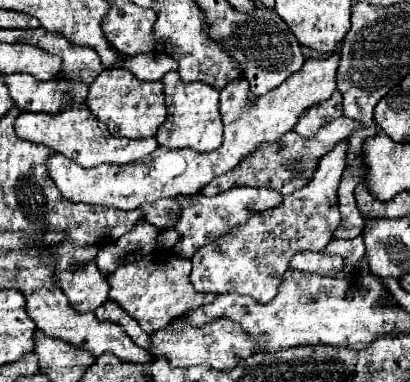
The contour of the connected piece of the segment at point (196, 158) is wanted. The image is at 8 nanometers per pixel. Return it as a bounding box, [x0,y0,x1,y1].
[46,45,340,209]

